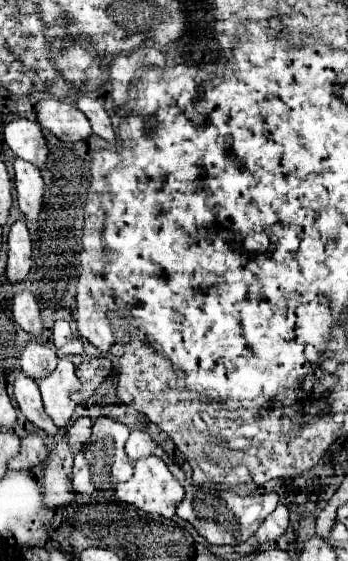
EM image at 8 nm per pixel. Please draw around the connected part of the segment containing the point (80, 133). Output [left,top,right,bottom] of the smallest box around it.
[35,99,93,141]

